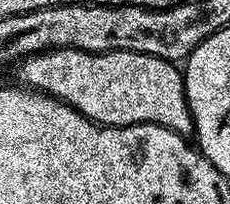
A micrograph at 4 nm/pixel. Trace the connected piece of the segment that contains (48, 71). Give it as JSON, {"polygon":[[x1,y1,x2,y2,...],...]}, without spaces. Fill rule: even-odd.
{"polygon":[[49,49,47,53,35,53,19,62,20,77,25,86,38,93,56,97,97,125,161,125,181,137,191,138,194,133,192,112,186,99,183,72,173,62,158,59,154,55,142,55,134,51,110,51,87,53,81,49]]}

